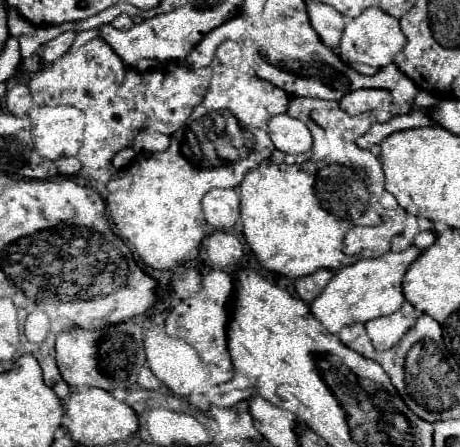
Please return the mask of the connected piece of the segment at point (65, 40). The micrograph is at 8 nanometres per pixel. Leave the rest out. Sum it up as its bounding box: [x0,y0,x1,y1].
[41,31,75,63]

